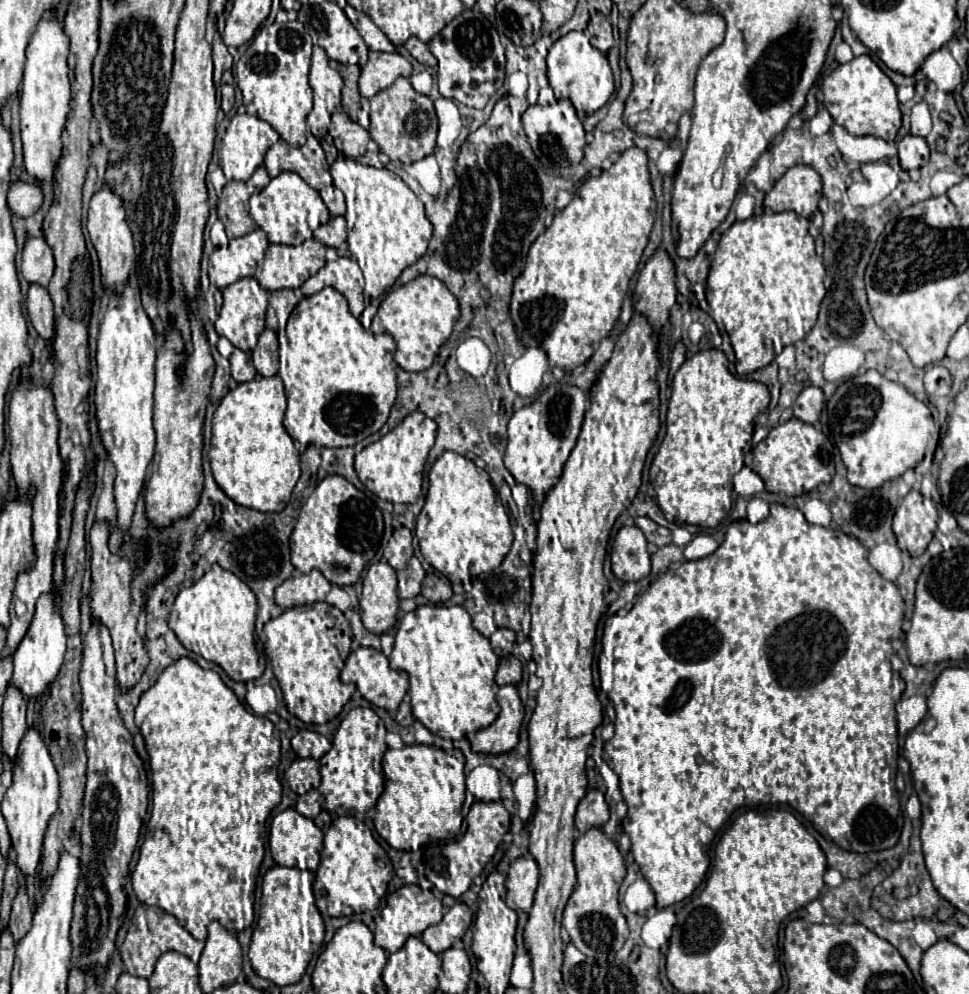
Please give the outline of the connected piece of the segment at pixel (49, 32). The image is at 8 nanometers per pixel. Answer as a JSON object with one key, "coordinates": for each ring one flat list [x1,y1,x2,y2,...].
{"coordinates":[[47,11,37,25,35,35,27,47,25,75,21,83,21,139,23,139,23,161,27,173,39,183,53,183,55,165,61,157,61,133,69,113,71,85,69,85,69,39,63,33,57,17]]}

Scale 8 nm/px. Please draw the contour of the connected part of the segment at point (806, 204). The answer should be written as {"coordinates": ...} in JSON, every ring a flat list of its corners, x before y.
{"coordinates":[[807,165,791,167,765,195,765,207,775,213,795,211,803,217,811,217,817,211,821,199,821,177]]}

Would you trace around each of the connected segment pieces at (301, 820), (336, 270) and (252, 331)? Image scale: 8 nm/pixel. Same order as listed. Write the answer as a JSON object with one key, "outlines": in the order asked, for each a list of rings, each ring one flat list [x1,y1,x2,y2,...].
{"outlines":[[[295,809,279,813,271,823,269,849,277,865,317,871,323,849,323,831]],[[339,257,337,261,327,261,317,275,309,277,301,285,301,291,303,291,303,297,309,297,319,293,323,287,335,287,349,301,349,311,353,313,353,317,359,317,365,308,363,280,363,273,355,259]],[[253,277,239,279,223,291,223,307,219,319,215,321,215,329,219,335,227,337,237,349,251,351,255,349,257,339,265,329,265,309,267,309,267,291]]]}

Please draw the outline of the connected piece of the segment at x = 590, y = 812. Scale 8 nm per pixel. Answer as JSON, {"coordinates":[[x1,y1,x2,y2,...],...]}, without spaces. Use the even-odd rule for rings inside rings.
{"coordinates":[[589,789,587,795,577,805,575,815,575,827,579,833,585,833,587,829,601,829,609,821,609,805,603,799,603,793,599,789]]}

